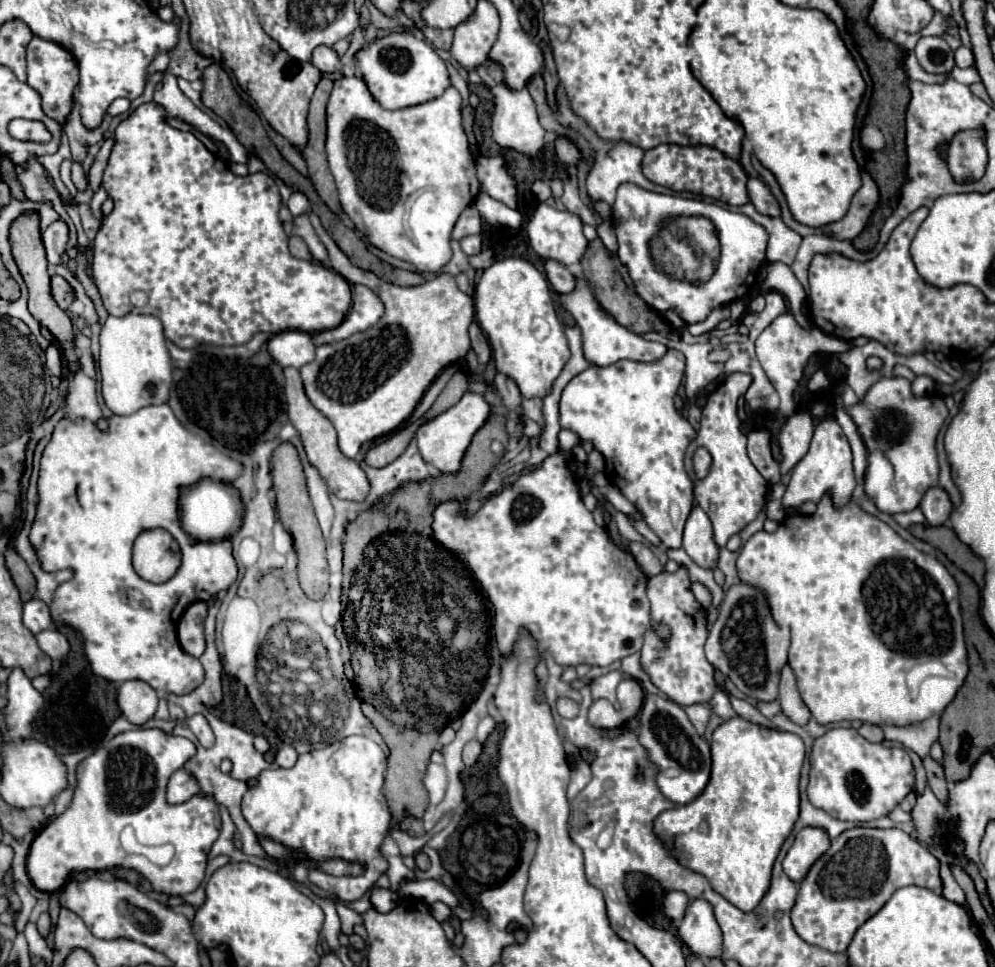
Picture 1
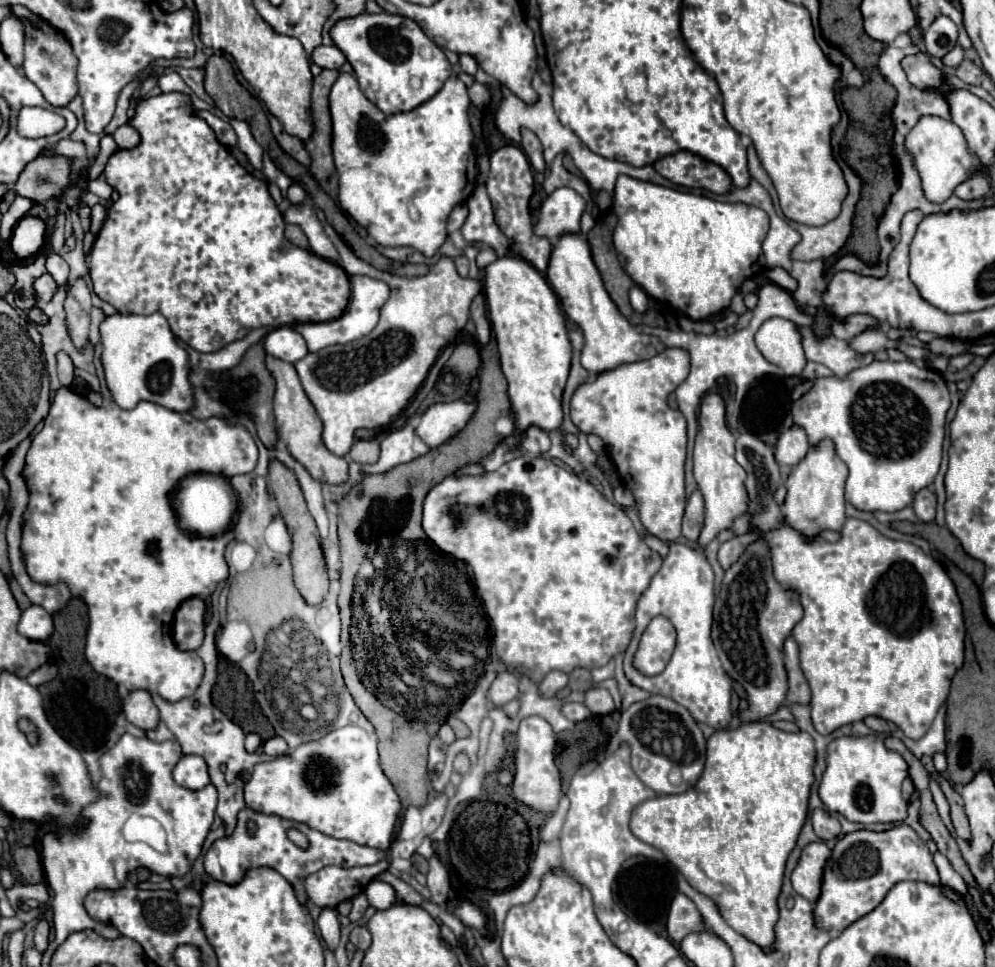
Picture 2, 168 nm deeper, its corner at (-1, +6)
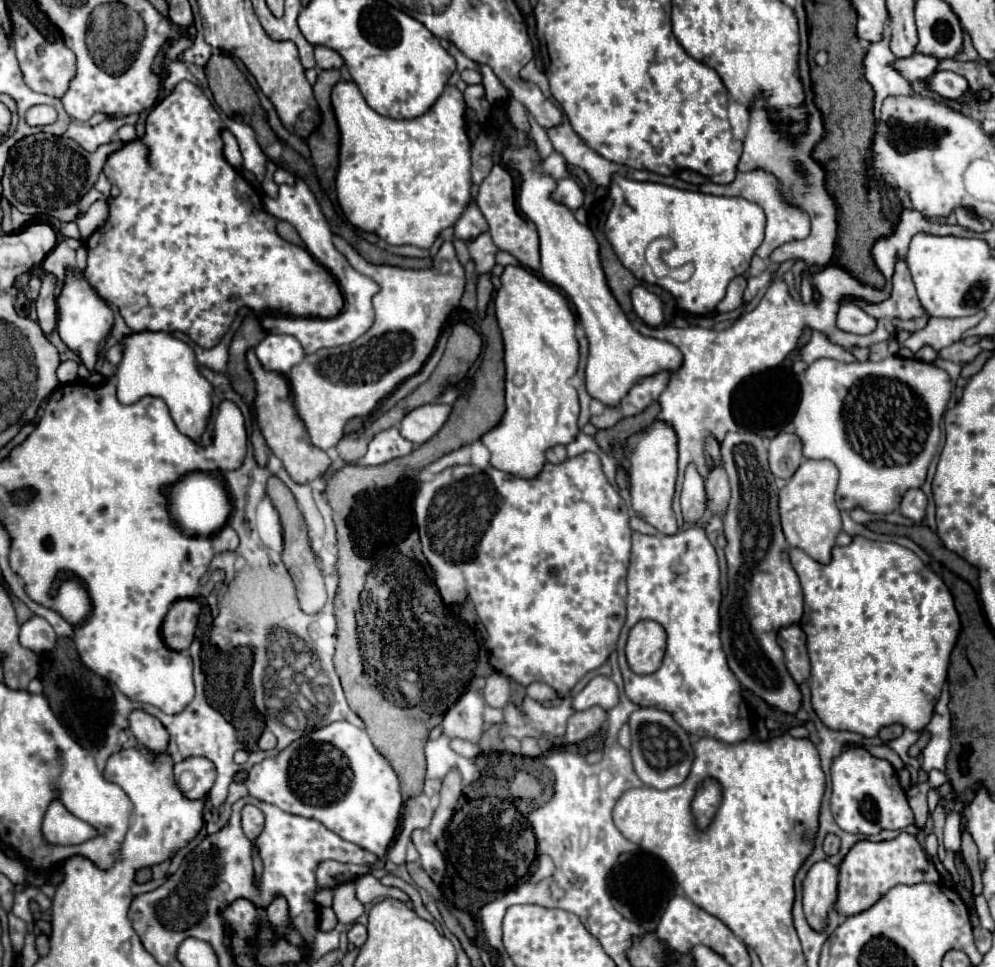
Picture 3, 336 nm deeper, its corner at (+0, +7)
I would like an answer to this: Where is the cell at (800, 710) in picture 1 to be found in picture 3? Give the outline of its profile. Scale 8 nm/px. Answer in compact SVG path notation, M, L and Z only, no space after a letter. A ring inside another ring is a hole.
M799 624L783 628L777 636L781 650L785 652L785 664L791 678L797 684L809 680L809 656L805 652L805 634L801 632Z

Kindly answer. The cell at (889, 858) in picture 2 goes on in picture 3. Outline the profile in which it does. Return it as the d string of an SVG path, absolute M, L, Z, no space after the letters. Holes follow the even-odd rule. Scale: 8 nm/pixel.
M901 832L893 840L881 842L859 840L851 846L839 866L839 892L835 900L835 910L843 916L853 916L863 910L869 910L893 886L919 882L941 882L941 876L935 866L927 860L921 844L913 834Z

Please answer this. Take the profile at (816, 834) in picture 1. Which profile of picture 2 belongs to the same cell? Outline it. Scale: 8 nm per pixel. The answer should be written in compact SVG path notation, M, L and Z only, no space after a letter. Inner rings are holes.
M810 843L792 873L792 885L794 891L802 897L806 897L810 903L816 903L820 897L820 885L822 885L822 873L824 865L830 857L830 849L826 843Z

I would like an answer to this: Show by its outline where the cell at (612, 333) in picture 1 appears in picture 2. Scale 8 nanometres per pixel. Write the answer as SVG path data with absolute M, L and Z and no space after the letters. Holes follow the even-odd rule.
M564 233L562 237L556 239L552 245L552 255L550 263L546 269L546 279L554 287L564 313L580 325L584 333L584 349L582 349L582 367L592 373L600 375L604 371L616 369L618 365L624 363L634 363L634 361L644 361L650 357L656 357L662 353L662 345L654 345L654 337L640 335L630 321L618 311L616 303L610 299L608 291L604 289L602 277L598 267L592 261L590 245L580 233Z

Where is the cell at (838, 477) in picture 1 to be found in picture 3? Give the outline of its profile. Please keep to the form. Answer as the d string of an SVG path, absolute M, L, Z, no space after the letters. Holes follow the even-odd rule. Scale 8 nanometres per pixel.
M805 460L779 492L779 514L787 544L801 548L817 562L829 562L835 538L841 532L841 512L835 504L837 468L829 460Z

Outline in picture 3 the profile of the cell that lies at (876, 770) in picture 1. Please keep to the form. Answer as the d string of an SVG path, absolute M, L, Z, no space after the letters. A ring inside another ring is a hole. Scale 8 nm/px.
M845 748L835 756L831 762L831 782L831 812L839 828L871 836L881 830L903 830L913 824L913 812L899 786L895 768L887 760L873 756L869 750Z

